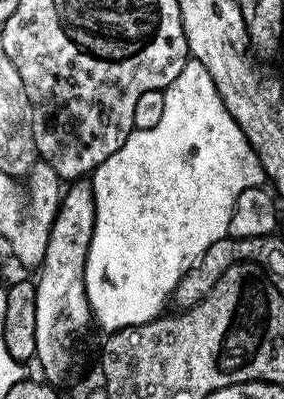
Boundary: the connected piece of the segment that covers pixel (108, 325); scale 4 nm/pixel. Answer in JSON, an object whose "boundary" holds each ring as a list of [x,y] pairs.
{"boundary":[[[188,58],[181,73],[177,73],[177,77],[163,91],[163,96],[165,97],[165,109],[161,112],[161,121],[157,121],[157,125],[153,125],[153,129],[132,130],[121,145],[121,149],[117,149],[117,153],[113,153],[113,157],[106,159],[89,179],[91,195],[95,198],[95,224],[87,249],[83,280],[94,322],[96,324],[99,322],[104,327],[104,332],[107,333],[120,331],[126,327],[136,327],[156,318],[164,310],[163,302],[166,299],[168,302],[181,276],[187,274],[190,267],[205,253],[205,249],[209,249],[209,245],[213,245],[213,241],[228,238],[230,218],[233,216],[237,197],[241,196],[245,189],[260,186],[265,179],[263,166],[257,153],[249,145],[245,133],[241,133],[241,125],[237,125],[237,121],[233,121],[229,109],[225,109],[225,105],[217,93],[217,85],[213,85],[213,77],[209,77],[209,69],[205,69],[205,65],[201,65],[201,61]]]}

